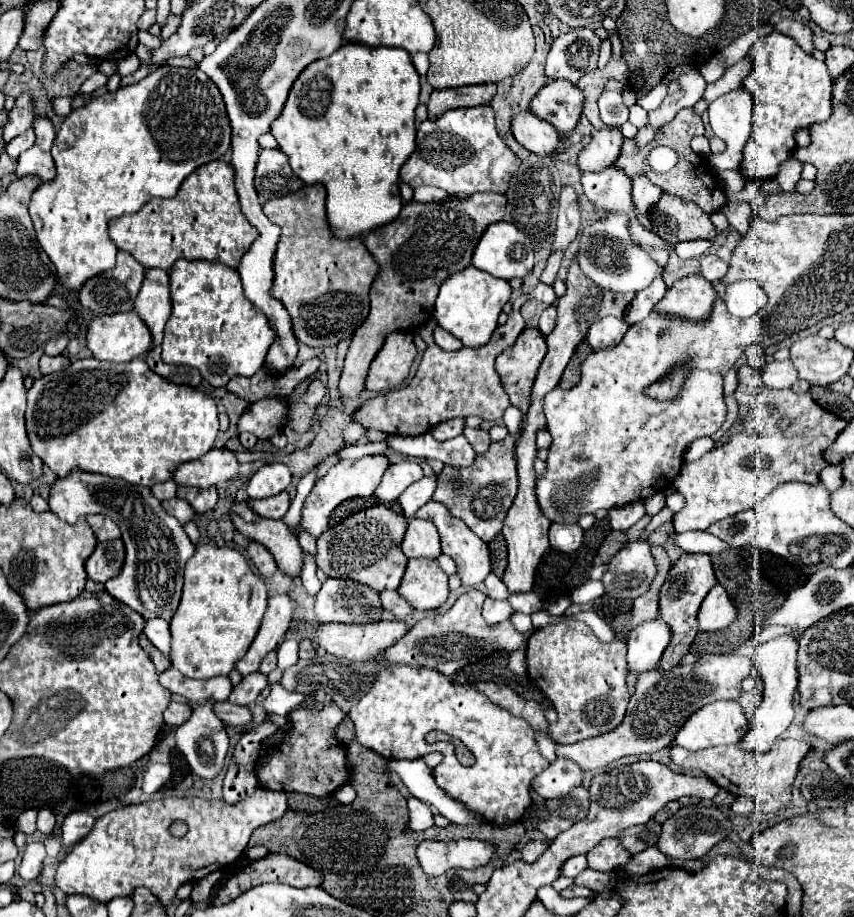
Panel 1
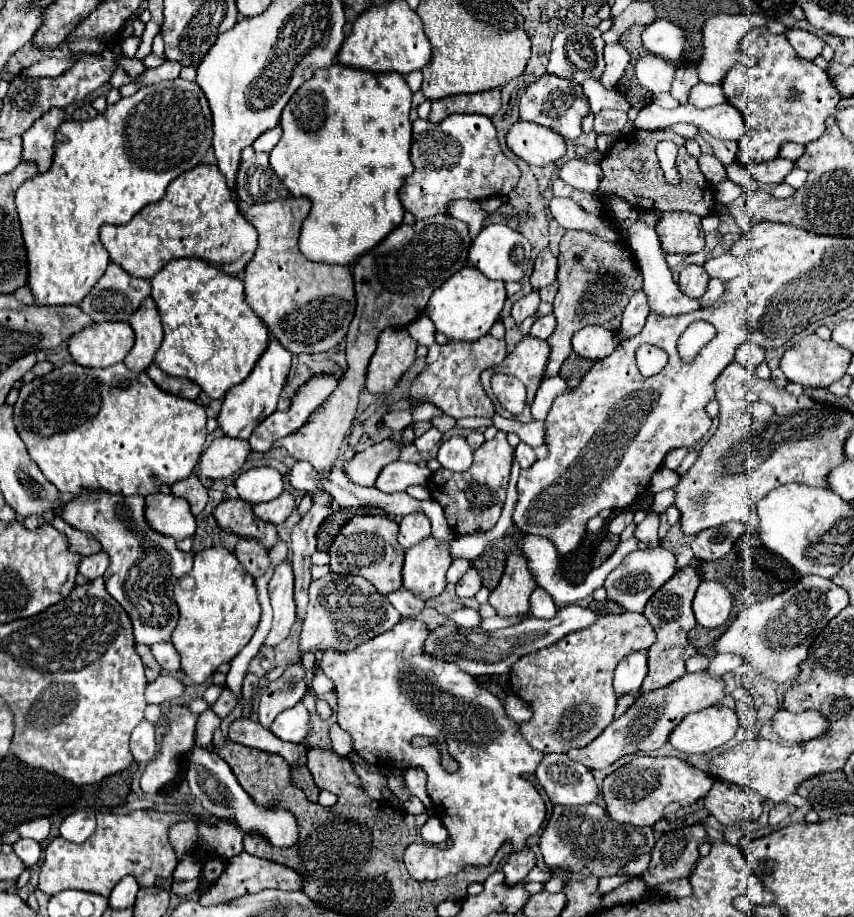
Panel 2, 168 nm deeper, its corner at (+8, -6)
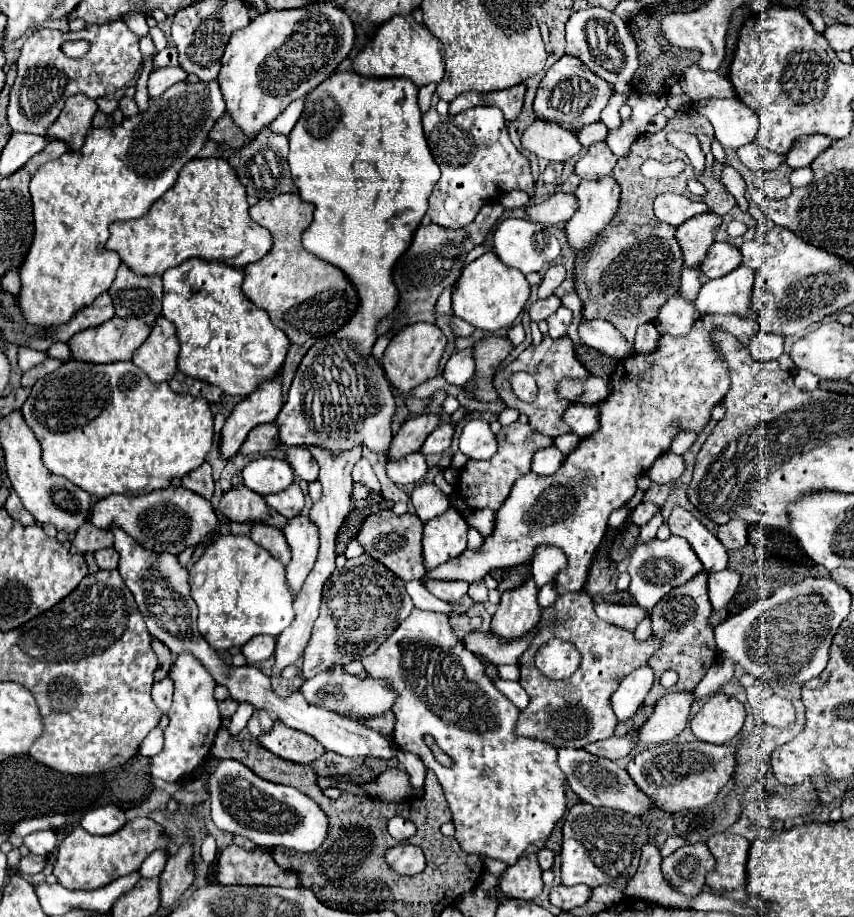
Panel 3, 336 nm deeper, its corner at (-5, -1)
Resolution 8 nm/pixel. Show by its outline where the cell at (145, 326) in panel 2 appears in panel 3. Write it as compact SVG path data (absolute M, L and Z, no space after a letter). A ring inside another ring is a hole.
M162 316L152 326L146 342L134 352L132 362L142 368L152 382L160 384L174 376L178 348L176 328L172 328L172 324Z

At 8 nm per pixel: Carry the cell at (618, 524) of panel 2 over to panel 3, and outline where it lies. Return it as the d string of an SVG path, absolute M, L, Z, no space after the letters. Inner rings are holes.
M642 502L638 504L632 512L630 512L630 520L636 524L636 526L644 526L656 512L658 508L652 504L652 502Z

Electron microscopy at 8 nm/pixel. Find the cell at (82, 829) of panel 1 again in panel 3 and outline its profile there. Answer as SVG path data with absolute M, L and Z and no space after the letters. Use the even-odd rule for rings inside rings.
M108 804L108 806L100 806L100 808L94 808L90 810L82 820L82 828L90 834L96 834L96 836L106 836L106 834L114 834L118 828L122 828L126 822L126 816L124 812L114 806L114 804Z

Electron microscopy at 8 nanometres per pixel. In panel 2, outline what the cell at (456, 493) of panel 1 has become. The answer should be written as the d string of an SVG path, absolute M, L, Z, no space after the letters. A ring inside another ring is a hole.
M499 431L491 441L485 441L479 449L475 449L473 465L467 471L453 473L449 469L439 469L433 475L429 489L433 497L443 505L447 521L455 529L455 533L467 535L467 533L475 533L477 529L489 531L495 527L505 503L505 491L509 483L511 465L513 465L513 453L515 449L507 443L505 433Z

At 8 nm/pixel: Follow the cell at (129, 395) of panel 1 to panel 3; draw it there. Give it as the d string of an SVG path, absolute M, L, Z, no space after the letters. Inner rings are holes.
M68 360L32 386L22 414L42 446L46 468L98 498L110 494L144 496L168 488L172 478L182 478L200 468L214 444L214 416L210 404L204 402L204 398L172 392L168 382L154 384L134 362L90 364Z

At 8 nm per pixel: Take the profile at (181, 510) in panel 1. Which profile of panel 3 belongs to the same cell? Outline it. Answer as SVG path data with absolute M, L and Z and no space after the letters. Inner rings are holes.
M170 486L138 498L108 496L96 502L92 510L92 524L98 528L108 528L112 522L124 528L148 550L180 554L184 548L202 542L202 538L216 528L218 520L206 498L200 498L198 494L192 494L192 490L184 490L182 486Z

